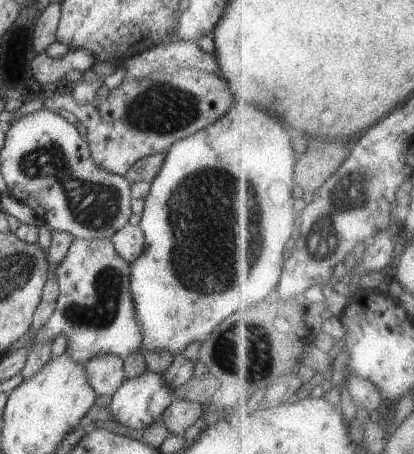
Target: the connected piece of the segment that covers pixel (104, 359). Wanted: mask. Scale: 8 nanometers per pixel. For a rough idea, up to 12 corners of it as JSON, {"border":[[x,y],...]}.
{"border":[[93,356],[85,367],[97,395],[113,395],[127,378],[123,358]]}

